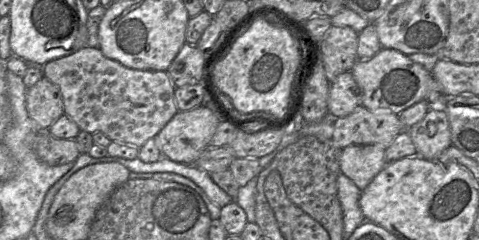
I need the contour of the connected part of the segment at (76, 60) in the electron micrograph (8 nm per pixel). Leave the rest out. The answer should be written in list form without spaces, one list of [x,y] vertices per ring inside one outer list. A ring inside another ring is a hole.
[[[85,47],[73,54],[42,66],[43,77],[60,89],[64,114],[80,130],[102,132],[113,142],[140,148],[179,111],[174,98],[175,87],[167,71],[127,68],[107,58],[99,47]]]

